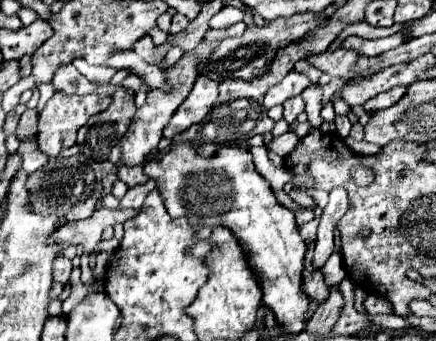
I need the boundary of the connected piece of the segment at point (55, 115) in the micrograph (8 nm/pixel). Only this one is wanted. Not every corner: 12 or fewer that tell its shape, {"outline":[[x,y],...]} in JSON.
{"outline":[[53,94],[39,114],[39,150],[57,156],[109,96]]}

